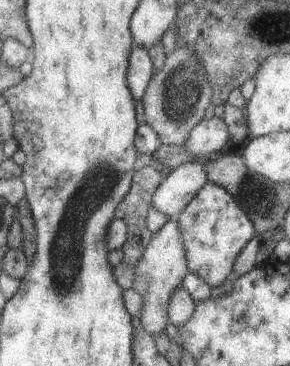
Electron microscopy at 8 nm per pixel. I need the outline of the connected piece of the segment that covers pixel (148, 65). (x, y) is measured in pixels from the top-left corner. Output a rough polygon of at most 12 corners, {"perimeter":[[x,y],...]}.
{"perimeter":[[135,47],[130,86],[144,101],[156,65],[148,48]]}

